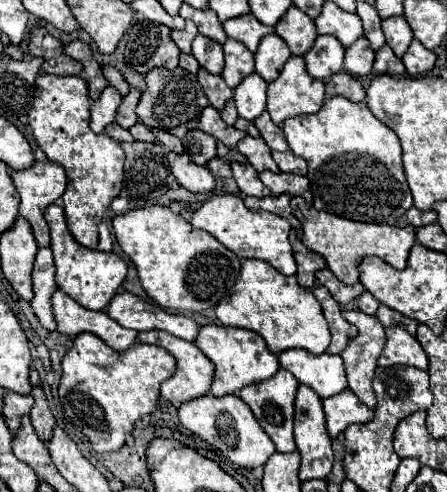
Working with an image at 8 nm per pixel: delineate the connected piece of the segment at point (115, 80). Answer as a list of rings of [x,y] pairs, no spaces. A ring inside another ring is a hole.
[[[102,67],[102,75],[108,79],[108,83],[112,85],[112,87],[116,87],[122,95],[128,95],[128,89],[130,89],[130,85],[124,81],[124,77],[122,77],[122,73],[118,71],[118,69],[114,69],[114,67]]]

